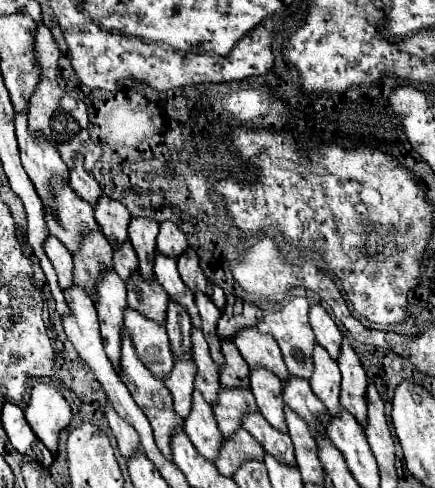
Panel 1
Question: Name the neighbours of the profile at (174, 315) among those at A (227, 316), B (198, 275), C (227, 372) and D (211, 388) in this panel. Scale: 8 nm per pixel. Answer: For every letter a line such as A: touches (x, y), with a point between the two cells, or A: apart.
A: apart
B: apart
C: apart
D: touches (191, 341)

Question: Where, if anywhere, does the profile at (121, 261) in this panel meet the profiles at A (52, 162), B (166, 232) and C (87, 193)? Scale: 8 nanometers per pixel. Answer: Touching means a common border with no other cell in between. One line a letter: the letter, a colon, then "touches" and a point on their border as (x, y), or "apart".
A: apart
B: apart
C: apart

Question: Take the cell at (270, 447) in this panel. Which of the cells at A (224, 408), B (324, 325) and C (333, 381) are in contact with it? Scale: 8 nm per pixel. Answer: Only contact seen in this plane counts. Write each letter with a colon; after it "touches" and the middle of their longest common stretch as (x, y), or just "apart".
A: touches (244, 414)
B: apart
C: apart

